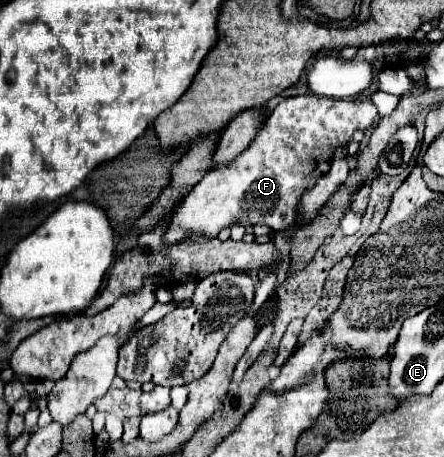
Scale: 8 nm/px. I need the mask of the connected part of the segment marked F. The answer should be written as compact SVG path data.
M305 94L281 100L265 120L253 144L235 160L211 168L177 206L165 240L175 244L195 234L217 236L223 228L233 224L263 224L273 232L297 226L301 196L327 172L335 150L349 144L353 132L357 128L369 128L375 118L377 106L367 98L333 100Z

